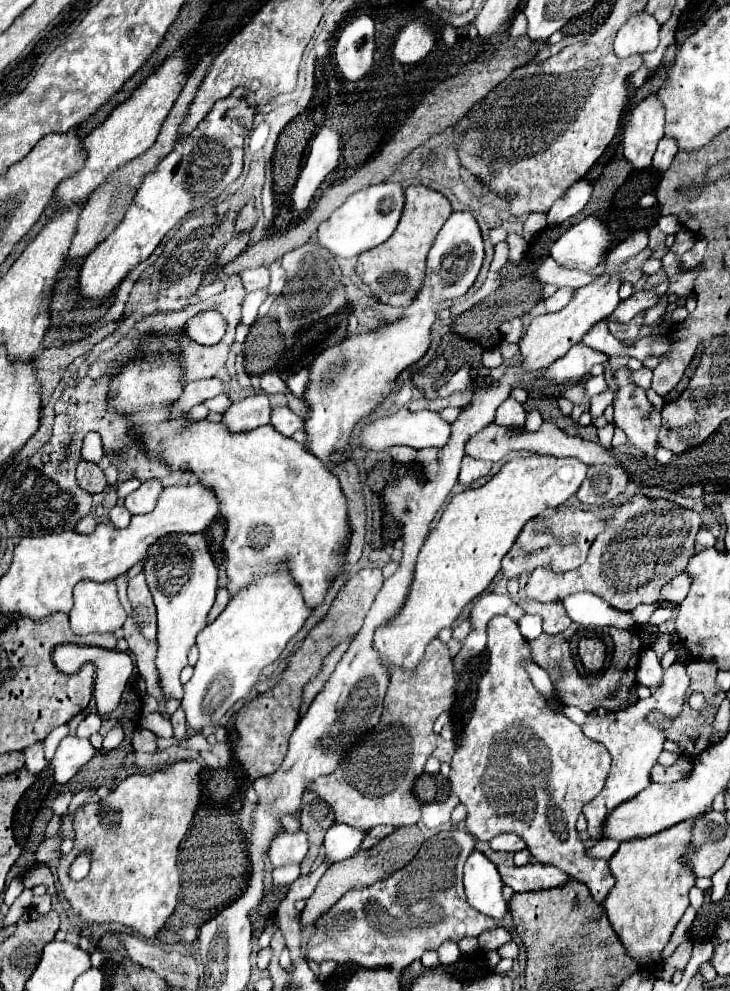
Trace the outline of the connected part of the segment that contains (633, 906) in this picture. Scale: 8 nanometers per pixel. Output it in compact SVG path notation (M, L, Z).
M685 820L655 836L621 842L619 850L609 860L615 886L603 900L605 914L627 954L649 972L653 972L659 964L661 952L669 942L673 928L689 906L687 892L693 888L695 876L681 864L681 854L689 846L691 826L693 820Z

